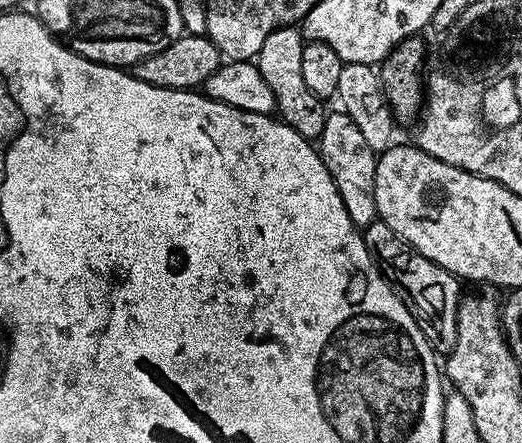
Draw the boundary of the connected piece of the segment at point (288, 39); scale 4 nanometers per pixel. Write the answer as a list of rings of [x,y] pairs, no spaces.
[[[296,26],[280,27],[267,33],[267,41],[263,41],[263,49],[255,57],[259,73],[263,73],[263,81],[267,81],[267,89],[275,97],[276,114],[280,122],[285,123],[299,137],[316,141],[321,138],[323,125],[327,125],[327,103],[307,89],[302,76],[302,56],[307,40]]]

